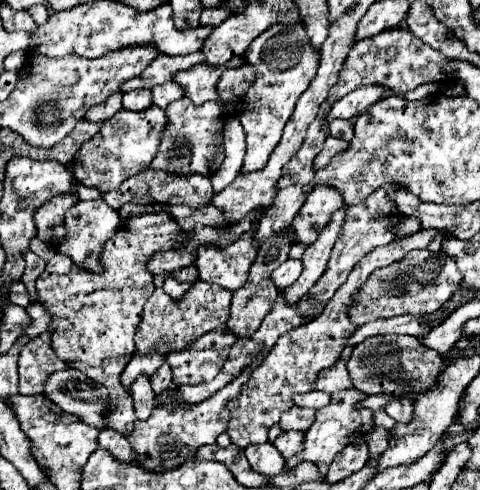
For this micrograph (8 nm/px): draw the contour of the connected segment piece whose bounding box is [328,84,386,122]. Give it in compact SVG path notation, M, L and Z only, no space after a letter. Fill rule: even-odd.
M372 84L372 86L364 86L364 88L356 88L350 94L346 94L344 98L340 98L332 110L328 112L328 122L332 122L334 118L356 118L360 112L368 110L372 104L376 104L378 100L382 100L386 94L386 88L380 84Z

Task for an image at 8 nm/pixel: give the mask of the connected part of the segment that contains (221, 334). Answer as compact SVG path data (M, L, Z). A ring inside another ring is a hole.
M220 326L198 336L186 350L170 352L166 362L172 366L174 384L210 382L220 372L220 364L228 358L234 340L236 336Z

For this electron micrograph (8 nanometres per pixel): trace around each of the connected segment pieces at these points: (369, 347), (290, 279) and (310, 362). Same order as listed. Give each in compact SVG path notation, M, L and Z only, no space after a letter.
M390 334L390 336L370 336L362 344L358 344L348 362L348 370L352 372L354 388L364 394L392 394L398 398L418 400L420 394L428 392L438 384L440 374L456 360L456 348L448 354L434 352L424 346L420 338L408 334Z
M286 260L284 264L280 264L272 272L272 282L278 288L288 288L290 284L294 284L298 280L300 272L302 272L302 262L300 260Z
M422 230L418 234L398 238L386 246L374 248L352 268L348 280L336 290L334 298L326 304L324 312L318 318L314 318L308 324L302 324L278 338L272 352L264 358L264 362L252 372L250 380L244 384L242 394L234 400L234 406L228 406L228 410L230 410L228 436L232 438L232 442L236 446L246 448L250 444L266 442L266 432L270 430L270 426L278 424L280 414L284 410L294 406L294 396L312 392L314 384L318 380L318 374L326 368L332 368L340 360L340 354L342 354L348 338L356 330L356 324L352 324L348 318L348 306L352 304L352 296L360 290L360 286L372 274L372 270L376 270L380 266L388 266L388 264L404 258L414 248L426 248L436 234L438 232Z

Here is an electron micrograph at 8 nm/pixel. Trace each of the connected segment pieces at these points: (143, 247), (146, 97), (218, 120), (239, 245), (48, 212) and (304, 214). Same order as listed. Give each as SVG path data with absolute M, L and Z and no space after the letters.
M168 212L138 214L124 218L122 228L102 246L100 274L84 270L72 264L66 254L56 252L36 280L38 300L44 302L46 310L52 314L52 348L70 368L84 372L88 378L108 388L112 396L108 428L116 428L126 436L132 432L136 414L132 408L132 394L120 382L120 372L124 372L134 354L134 332L142 320L142 306L154 292L152 274L146 266L156 252L182 248L186 238L188 236L180 232L178 222Z
M132 90L132 92L126 92L122 104L124 104L126 110L140 112L142 108L152 106L152 92L150 90Z
M180 98L166 108L168 114L168 132L164 132L160 148L150 164L150 168L188 174L200 172L204 176L212 176L222 160L224 160L224 144L222 144L222 126L224 118L220 116L220 104L202 104L194 106L192 100Z
M254 220L250 230L228 246L200 244L196 250L196 266L200 270L200 278L226 290L238 290L246 282L248 270L258 254L254 236L256 228L258 222Z
M56 194L48 202L44 202L34 214L34 222L38 228L36 236L42 242L56 248L56 244L62 242L68 234L68 230L64 226L64 214L68 212L68 208L76 206L78 202L80 200L76 194Z
M326 184L316 186L308 194L308 200L304 202L304 206L300 208L300 212L292 222L296 230L296 242L312 244L320 234L320 230L324 228L324 224L328 224L330 214L336 208L340 208L342 202L344 200L336 188L330 188Z

